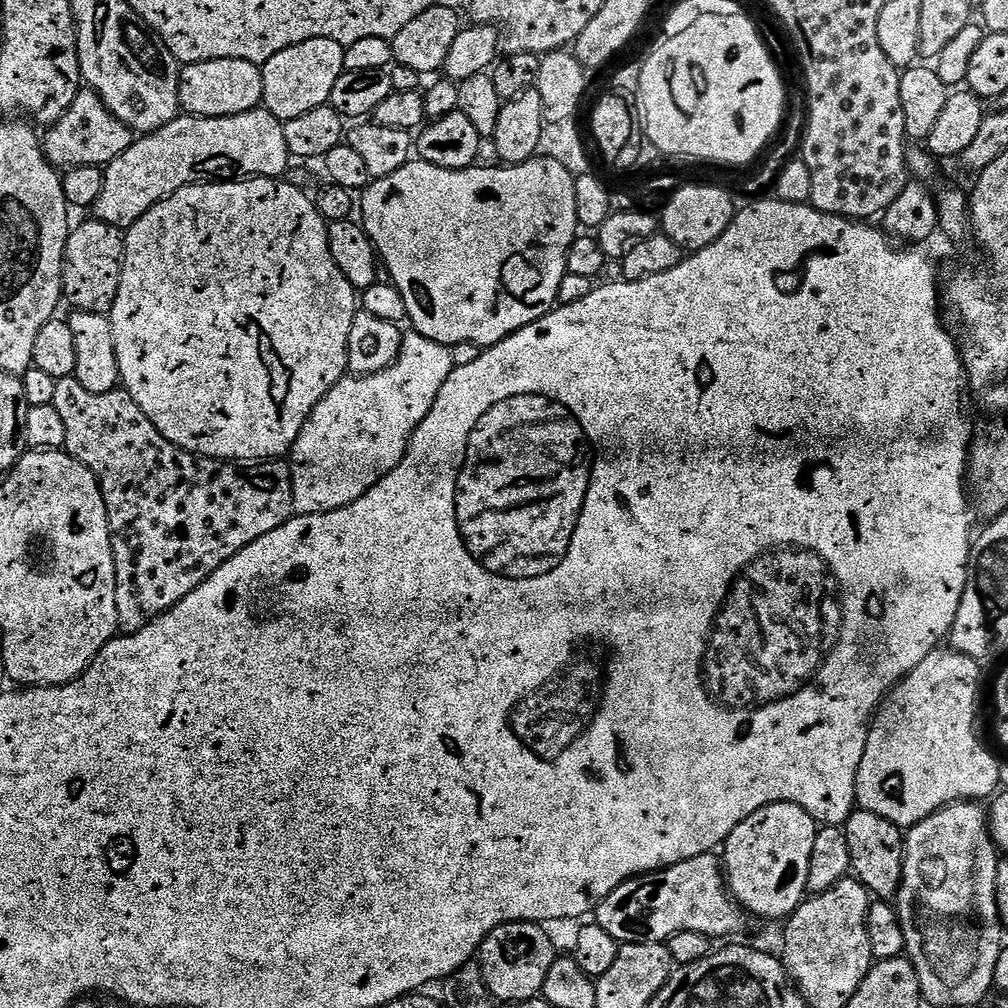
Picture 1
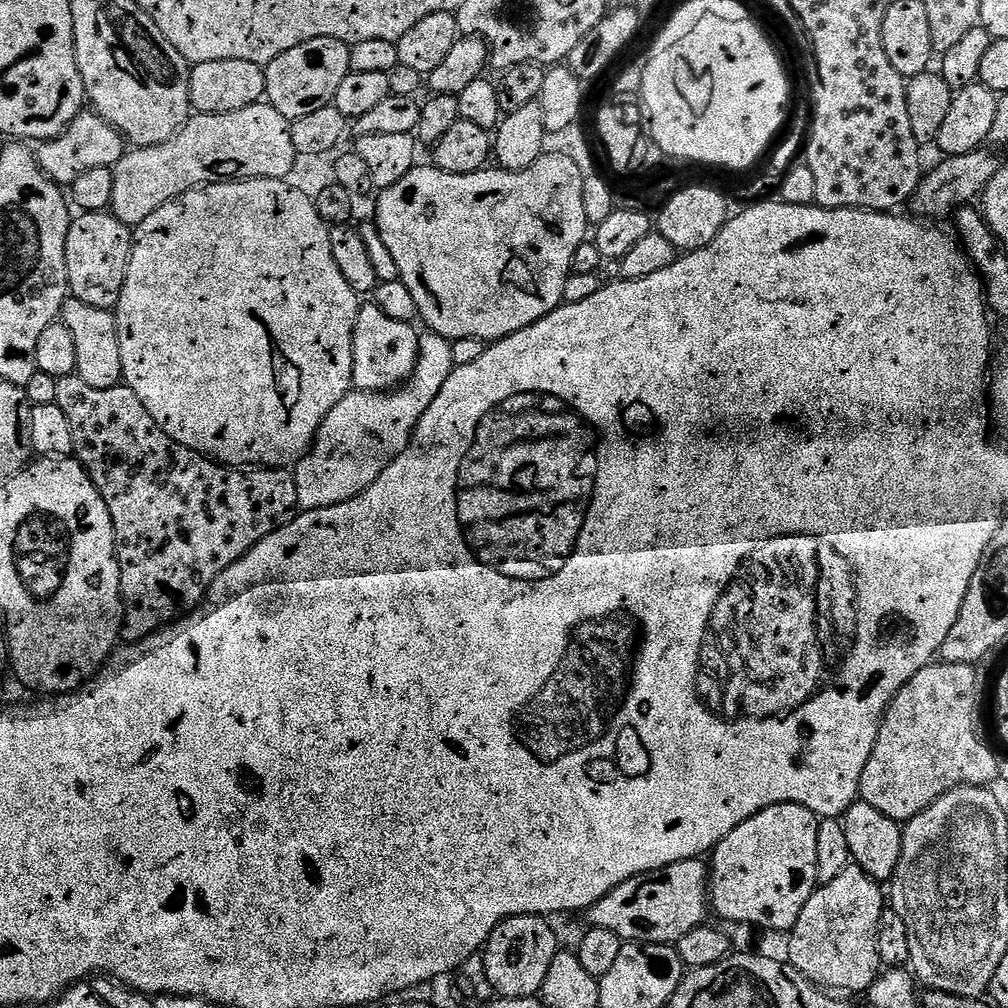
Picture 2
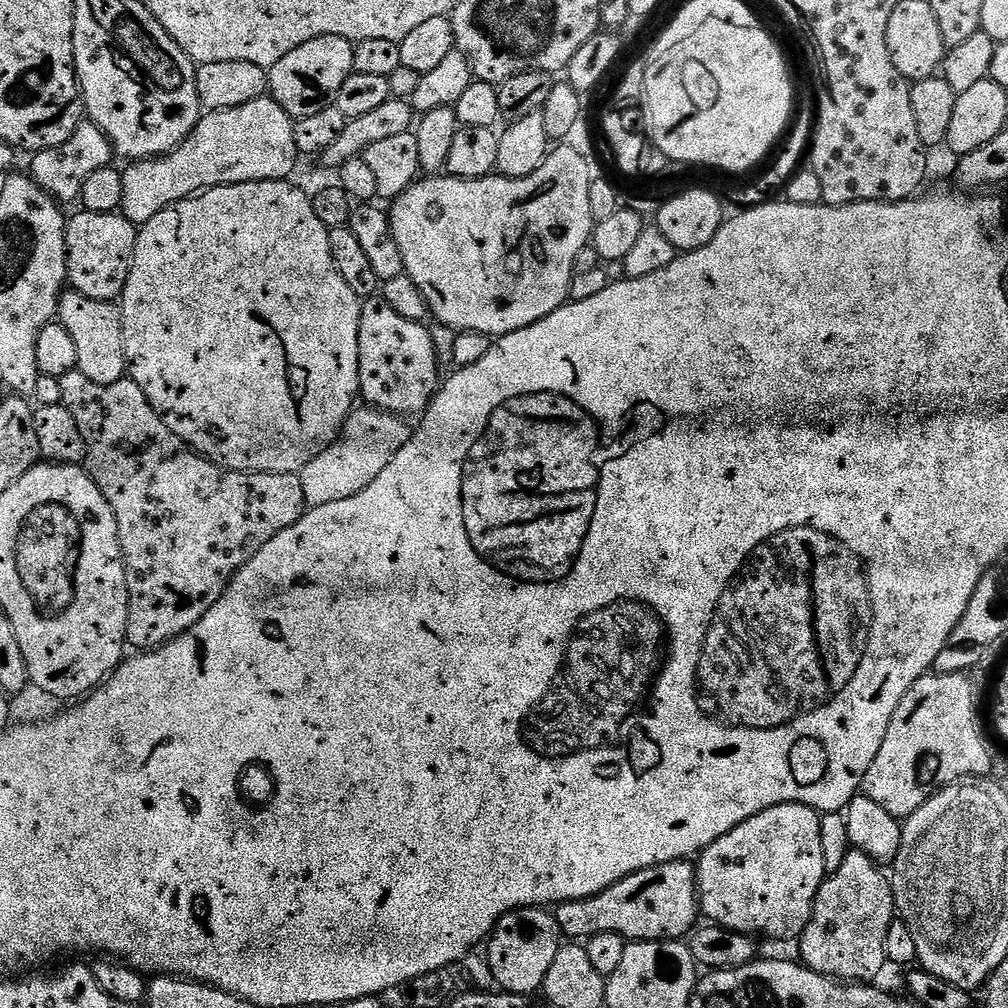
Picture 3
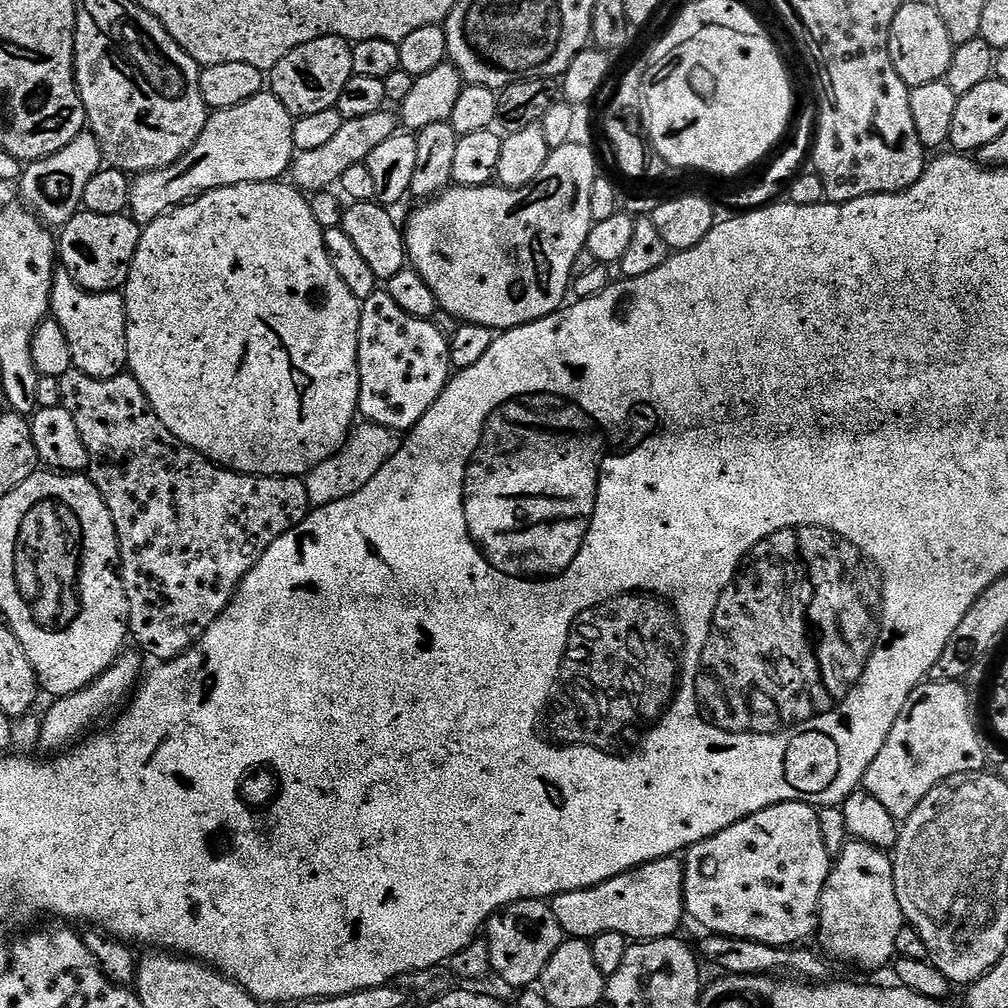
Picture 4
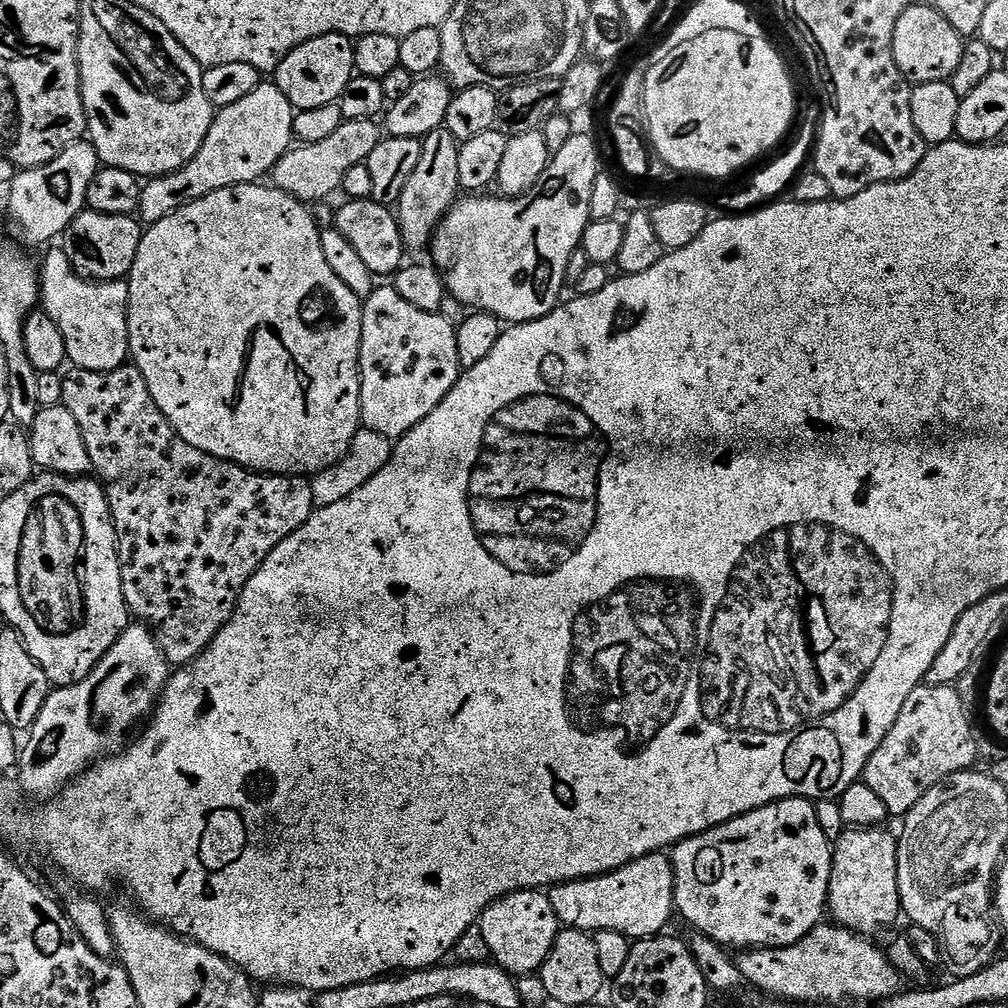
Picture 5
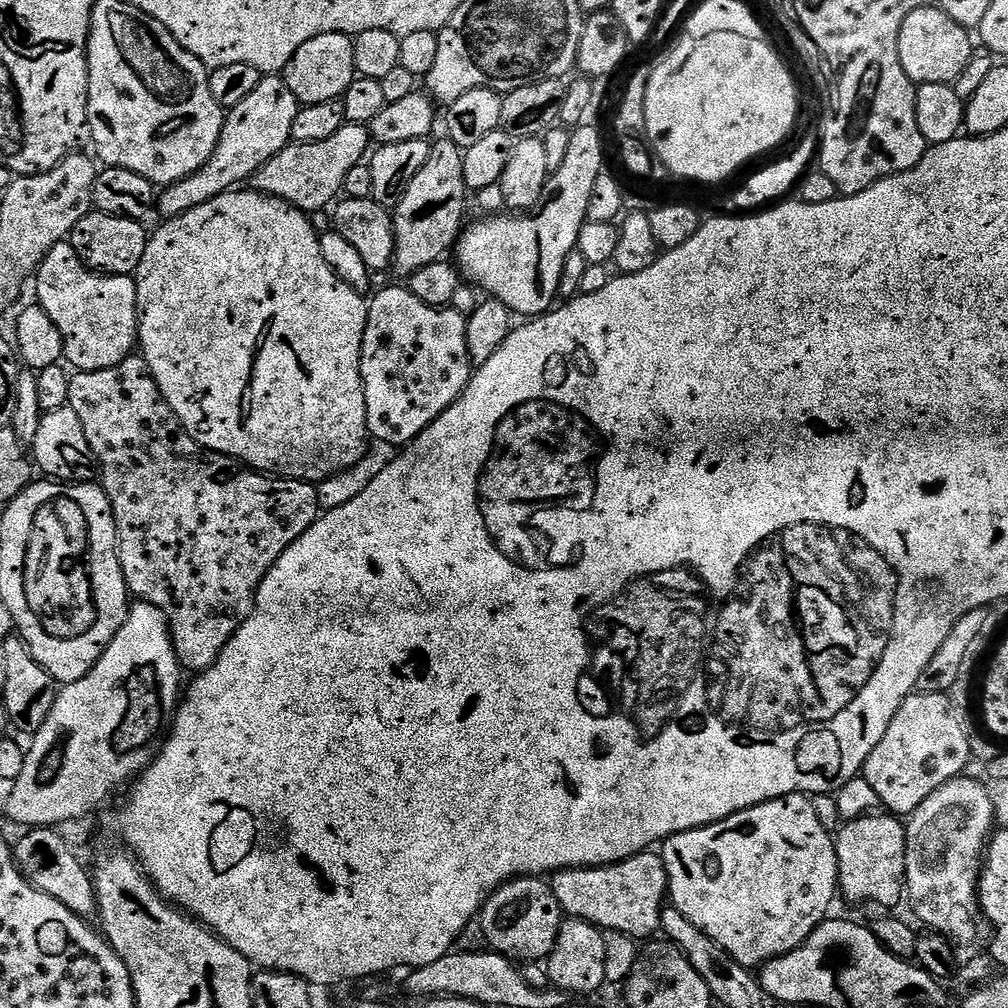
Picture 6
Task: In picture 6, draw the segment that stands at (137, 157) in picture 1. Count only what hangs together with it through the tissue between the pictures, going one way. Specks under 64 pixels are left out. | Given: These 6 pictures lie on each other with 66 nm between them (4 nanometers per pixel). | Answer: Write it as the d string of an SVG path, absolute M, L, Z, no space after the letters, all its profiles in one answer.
M268 74L261 78L254 94L238 102L238 106L227 109L218 146L206 166L199 168L193 176L167 185L159 193L161 217L181 216L186 210L194 210L194 206L202 206L202 202L210 202L215 196L243 185L240 184L243 180L251 181L263 164L270 162L274 154L290 143L294 118L298 118L301 107L300 101L294 98L294 90L286 86L283 75Z

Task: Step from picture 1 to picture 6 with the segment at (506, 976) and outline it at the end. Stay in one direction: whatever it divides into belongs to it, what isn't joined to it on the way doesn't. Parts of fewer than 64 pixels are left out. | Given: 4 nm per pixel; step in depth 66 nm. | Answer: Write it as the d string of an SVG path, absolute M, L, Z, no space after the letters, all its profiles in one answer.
M521 876L500 885L484 901L478 921L491 951L499 952L513 962L544 962L554 950L562 913L547 879Z

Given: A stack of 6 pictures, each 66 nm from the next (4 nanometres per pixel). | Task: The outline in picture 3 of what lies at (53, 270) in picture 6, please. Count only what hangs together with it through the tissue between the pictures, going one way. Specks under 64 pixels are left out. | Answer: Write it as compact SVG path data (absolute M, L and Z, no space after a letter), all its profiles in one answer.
M71 290L65 291L60 298L58 323L70 333L78 354L77 369L86 374L90 382L110 386L110 382L125 379L128 363L124 357L122 318L115 303L86 298L86 294L78 294Z

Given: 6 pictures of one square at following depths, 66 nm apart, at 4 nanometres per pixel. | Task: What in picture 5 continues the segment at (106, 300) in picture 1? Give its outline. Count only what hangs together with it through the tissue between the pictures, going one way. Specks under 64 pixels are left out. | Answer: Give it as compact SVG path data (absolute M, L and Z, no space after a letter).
M85 210L64 231L62 247L83 280L124 280L138 254L142 224L135 215L119 216Z

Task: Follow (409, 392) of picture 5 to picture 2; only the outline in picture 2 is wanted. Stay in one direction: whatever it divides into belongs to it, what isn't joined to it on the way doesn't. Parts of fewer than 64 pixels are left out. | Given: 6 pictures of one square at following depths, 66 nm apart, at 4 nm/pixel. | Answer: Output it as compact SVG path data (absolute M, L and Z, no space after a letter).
M368 302L361 307L354 326L354 366L352 367L353 389L362 392L386 392L395 389L412 375L412 367L420 353L420 338L412 324L394 322L382 314L375 302Z

